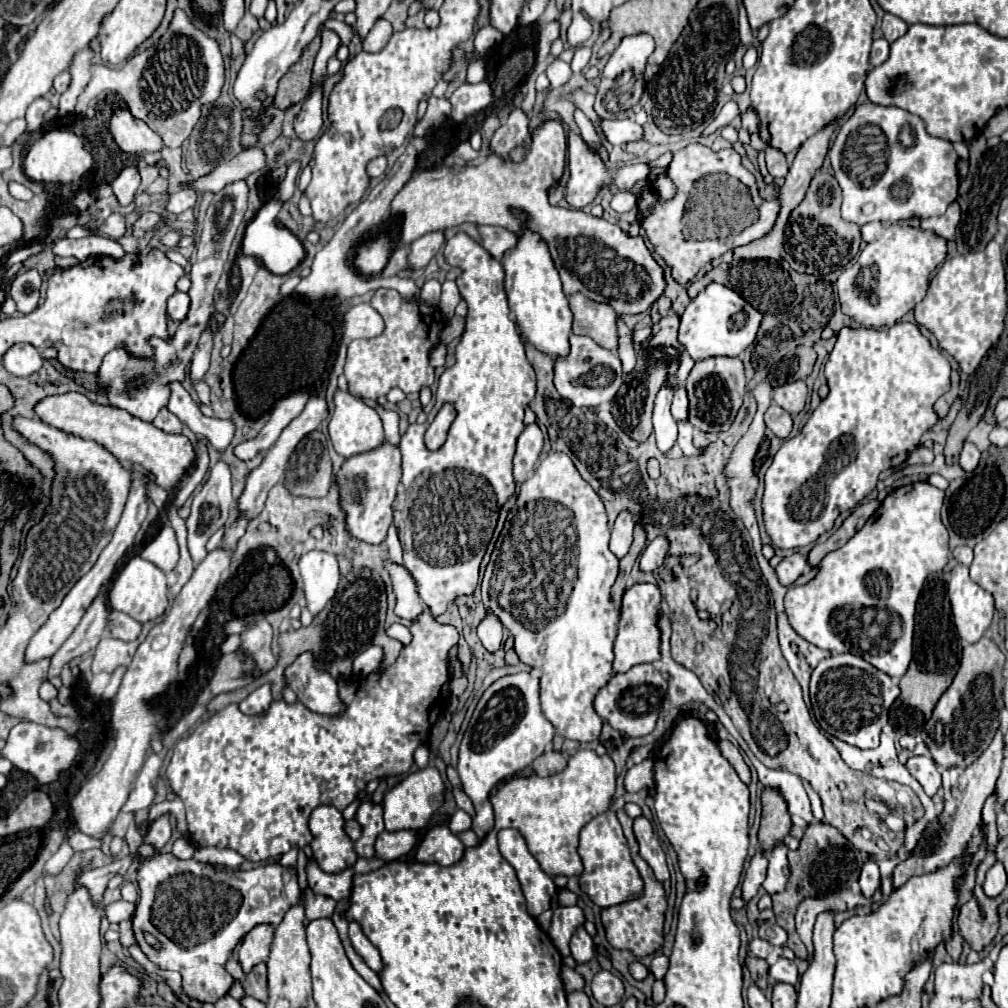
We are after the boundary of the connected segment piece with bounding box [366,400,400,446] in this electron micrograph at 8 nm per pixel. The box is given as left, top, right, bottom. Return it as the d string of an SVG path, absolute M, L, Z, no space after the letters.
M368 400L366 404L378 412L378 416L380 416L380 420L382 420L382 424L384 424L386 440L388 440L388 442L394 442L394 444L398 446L398 442L400 442L400 434L398 434L398 420L400 420L400 418L398 418L398 414L396 414L394 410L384 408L382 404L378 404L378 402L374 402L374 400Z

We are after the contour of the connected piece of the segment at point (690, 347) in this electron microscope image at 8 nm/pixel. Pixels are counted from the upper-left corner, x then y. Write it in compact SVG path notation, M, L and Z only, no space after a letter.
M710 284L704 292L700 292L684 310L680 318L678 342L686 348L694 362L712 356L728 356L736 358L744 352L756 338L762 314L754 310L742 296L722 284Z

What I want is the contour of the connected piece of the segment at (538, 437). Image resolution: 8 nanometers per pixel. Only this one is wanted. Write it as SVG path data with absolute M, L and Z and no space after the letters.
M538 424L526 426L526 430L518 436L516 442L516 454L514 454L514 478L516 482L524 482L530 472L534 470L534 464L538 460L538 454L542 450L544 438L538 428Z

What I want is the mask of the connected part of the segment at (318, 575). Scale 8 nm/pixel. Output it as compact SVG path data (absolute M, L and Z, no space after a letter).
M312 550L300 558L300 572L304 580L304 594L308 610L316 616L336 594L340 572L334 554Z

